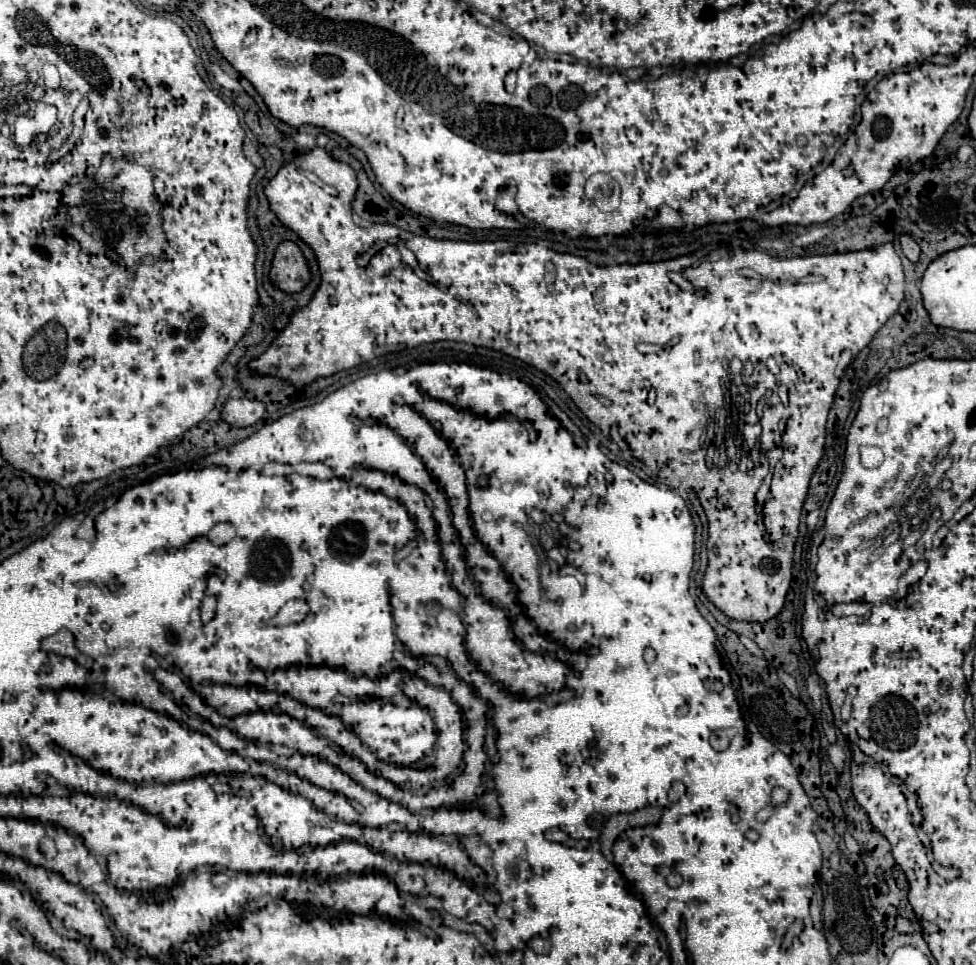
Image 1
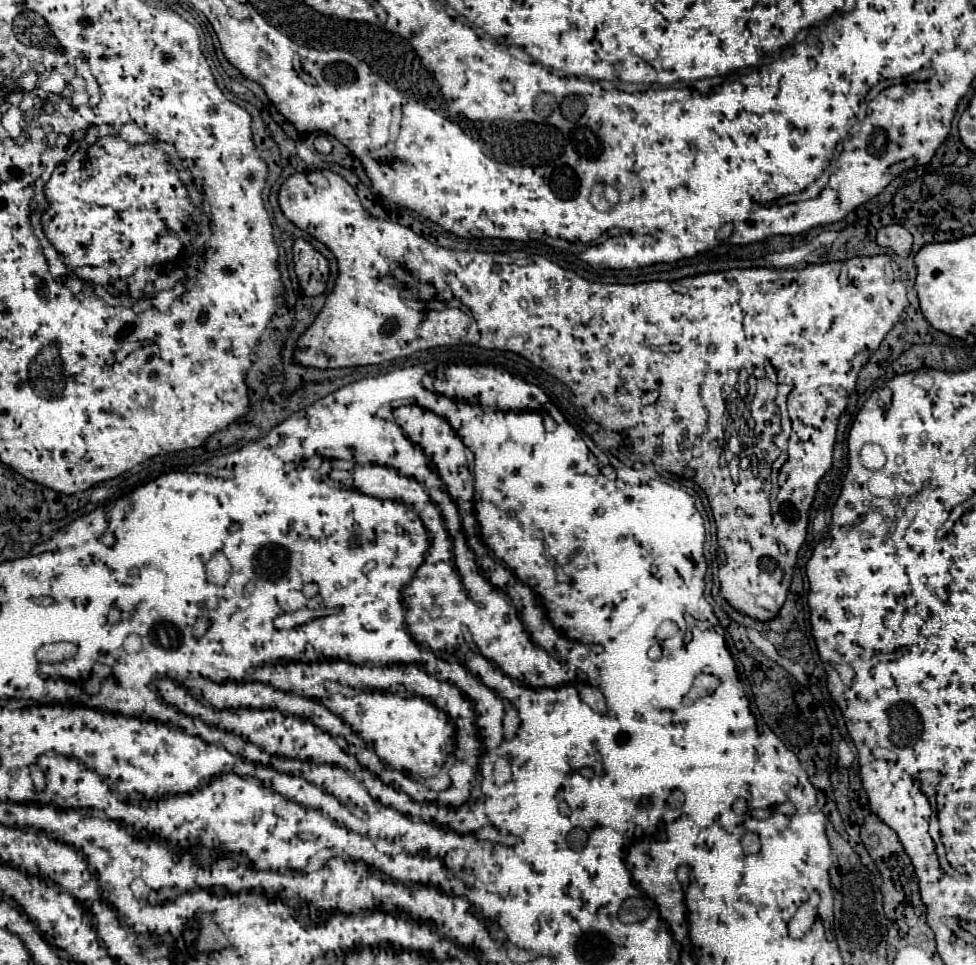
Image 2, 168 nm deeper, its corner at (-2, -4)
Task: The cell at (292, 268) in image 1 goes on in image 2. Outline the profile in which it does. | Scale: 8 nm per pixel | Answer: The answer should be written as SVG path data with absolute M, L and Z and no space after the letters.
M303 238L295 240L293 256L295 256L295 272L299 276L299 284L305 290L305 294L309 296L321 294L327 288L329 278L327 258Z

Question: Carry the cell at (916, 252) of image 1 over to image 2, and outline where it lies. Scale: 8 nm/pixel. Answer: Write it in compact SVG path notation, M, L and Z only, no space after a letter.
M891 224L891 226L883 226L877 232L877 244L891 248L897 256L907 256L913 246L913 236L903 226Z

